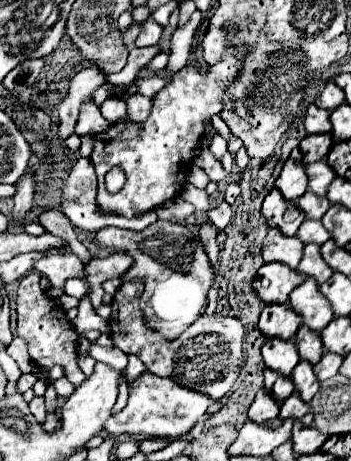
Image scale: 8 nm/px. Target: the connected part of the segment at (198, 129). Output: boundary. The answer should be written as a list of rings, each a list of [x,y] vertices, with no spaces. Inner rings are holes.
[[[228,45],[222,59],[208,69],[202,71],[196,65],[184,67],[184,71],[172,77],[170,85],[156,93],[152,113],[144,123],[116,123],[96,135],[90,159],[98,175],[100,209],[134,217],[134,213],[152,211],[182,191],[188,169],[192,167],[192,149],[204,135],[204,119],[222,111],[222,95],[240,75],[246,55],[248,45]],[[112,167],[120,167],[126,173],[126,183],[120,193],[106,191],[104,177]]]

